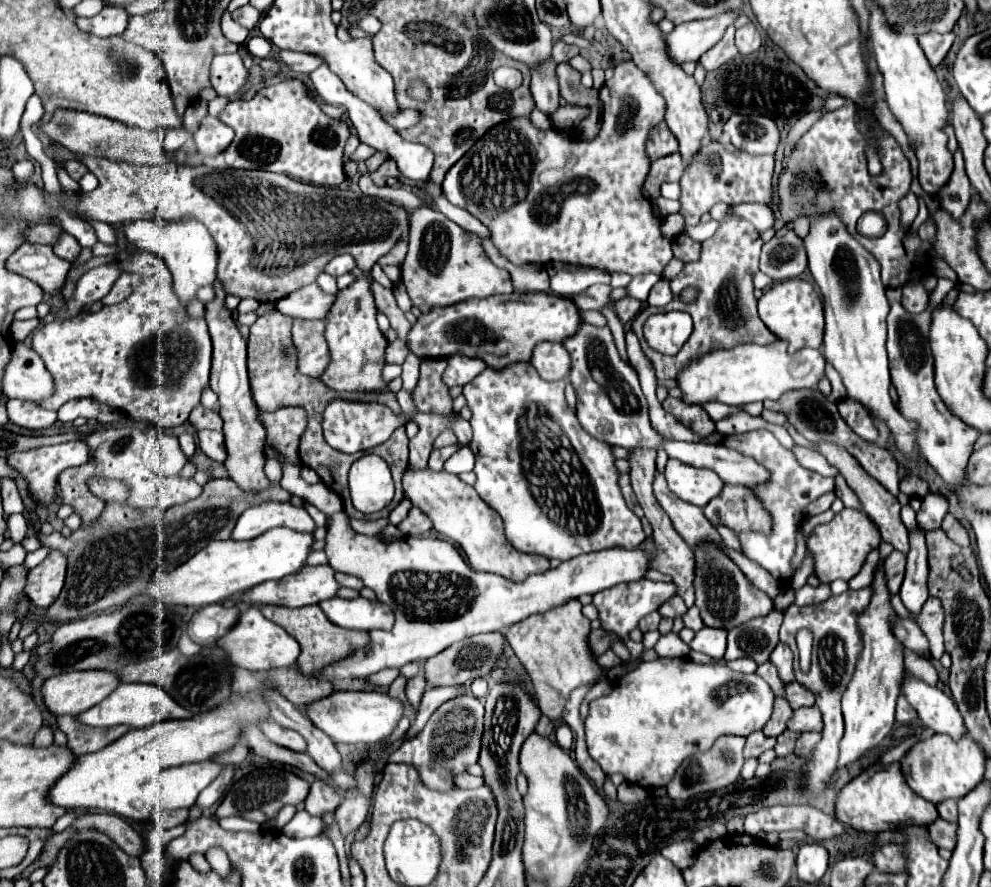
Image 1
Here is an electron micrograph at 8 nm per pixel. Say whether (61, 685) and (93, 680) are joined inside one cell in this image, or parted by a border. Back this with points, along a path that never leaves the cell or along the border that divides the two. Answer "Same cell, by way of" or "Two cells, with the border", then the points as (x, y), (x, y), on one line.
Same cell, by way of (77, 688)

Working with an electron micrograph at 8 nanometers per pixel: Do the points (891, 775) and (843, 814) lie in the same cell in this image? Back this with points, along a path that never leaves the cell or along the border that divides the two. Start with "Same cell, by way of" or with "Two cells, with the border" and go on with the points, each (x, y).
Same cell, by way of (882, 775), (874, 795), (852, 801)

